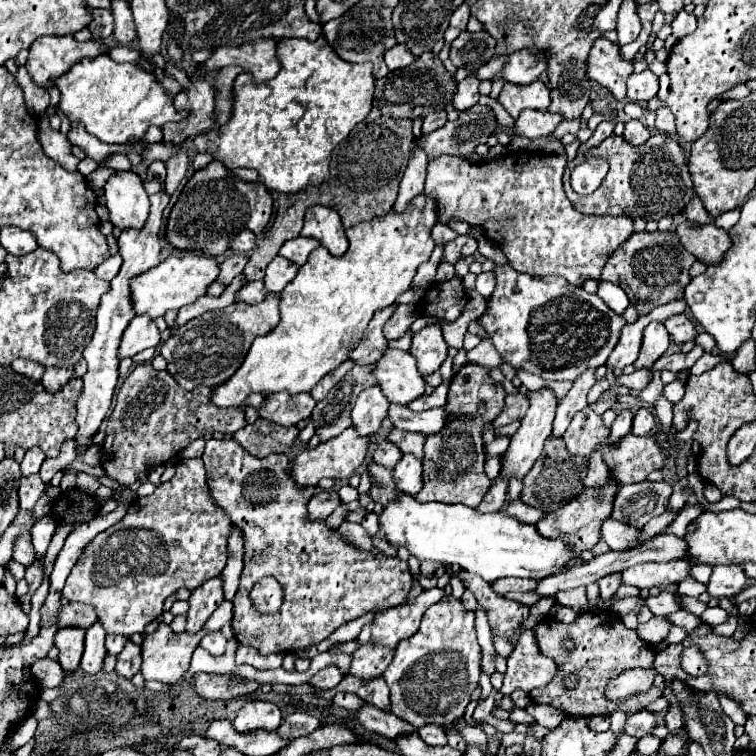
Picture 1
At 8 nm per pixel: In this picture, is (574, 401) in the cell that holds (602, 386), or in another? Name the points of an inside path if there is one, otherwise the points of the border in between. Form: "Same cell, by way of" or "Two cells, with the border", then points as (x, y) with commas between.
Two cells, with the border (589, 406), (587, 402), (587, 394), (597, 382)

